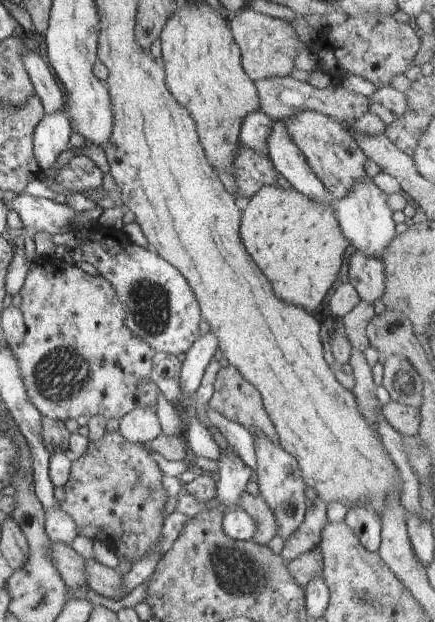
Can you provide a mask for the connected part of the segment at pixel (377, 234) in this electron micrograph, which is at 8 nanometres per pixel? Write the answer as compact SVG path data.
M372 178L359 179L347 191L347 194L334 203L337 222L345 238L355 246L357 251L364 252L367 256L381 258L384 250L397 236L395 233L396 222L393 221L394 211L388 203L388 194L385 194Z

